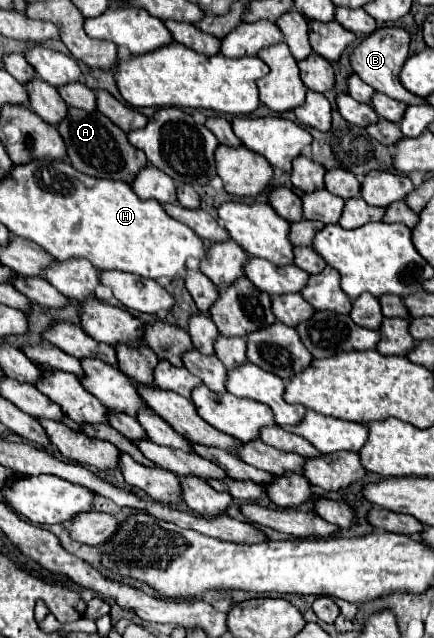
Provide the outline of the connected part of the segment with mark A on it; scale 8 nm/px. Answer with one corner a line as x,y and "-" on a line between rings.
69,106
67,116
57,124
57,130
67,146
71,166
75,166
79,172
85,172
95,178
133,182
135,174
143,166
147,166
147,156
143,154
143,150
131,146
127,142
127,134
97,110
85,112

